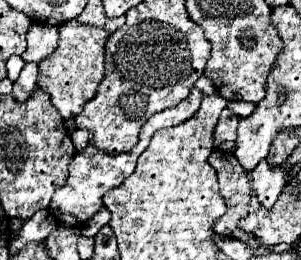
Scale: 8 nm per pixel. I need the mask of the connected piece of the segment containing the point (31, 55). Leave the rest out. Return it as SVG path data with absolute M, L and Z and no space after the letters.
M32 24L28 34L28 48L22 54L24 62L42 62L42 58L50 56L56 50L56 28L50 24Z

